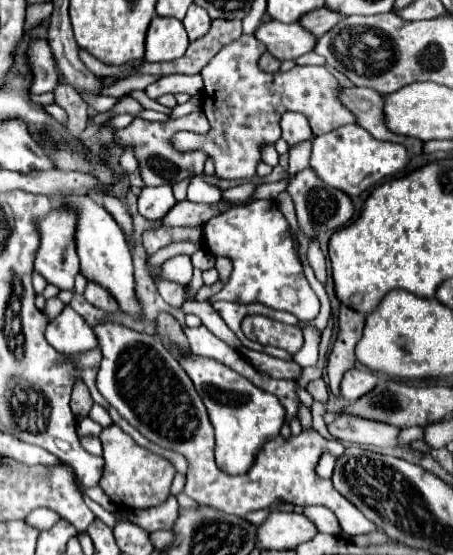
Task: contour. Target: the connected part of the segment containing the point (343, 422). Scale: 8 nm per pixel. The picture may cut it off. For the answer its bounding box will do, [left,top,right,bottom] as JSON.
[327,412,401,446]

